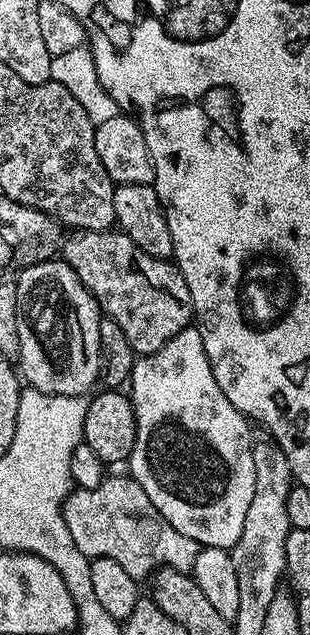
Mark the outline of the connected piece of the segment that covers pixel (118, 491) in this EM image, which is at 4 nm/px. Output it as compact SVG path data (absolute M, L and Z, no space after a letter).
M107 475L97 487L76 488L68 493L67 501L63 505L63 518L65 527L69 527L69 535L73 535L73 543L77 543L77 551L81 551L89 558L114 559L136 579L144 579L143 577L147 576L150 578L160 569L190 571L201 548L193 539L189 539L189 535L181 535L181 531L177 531L173 523L169 523L159 514L157 507L149 503L149 495L141 491L141 483L137 483L130 475L124 477Z

